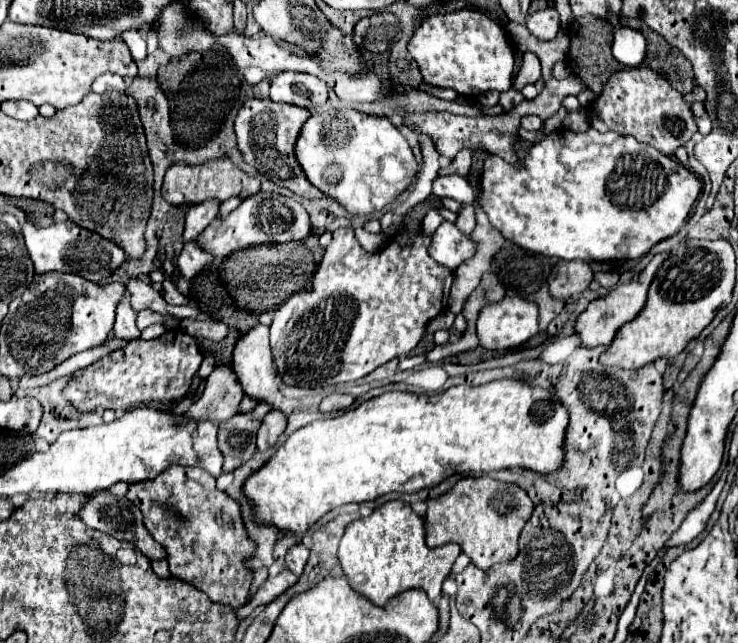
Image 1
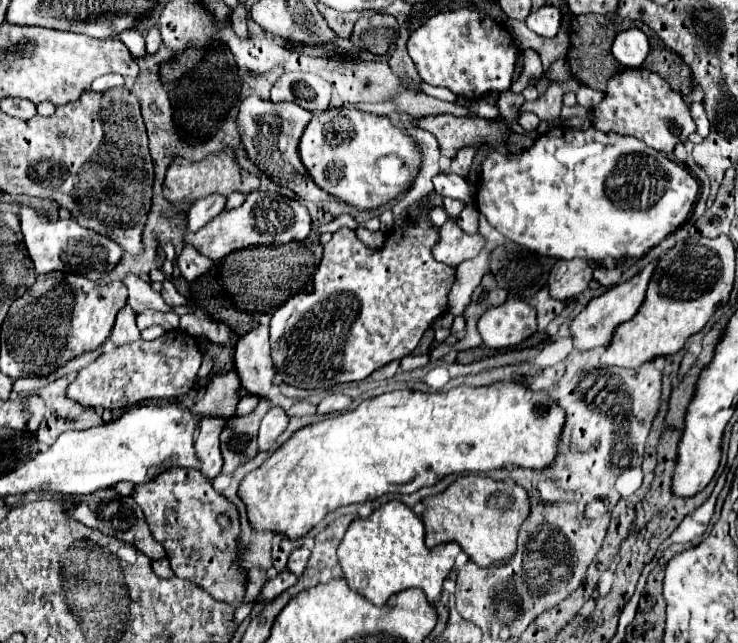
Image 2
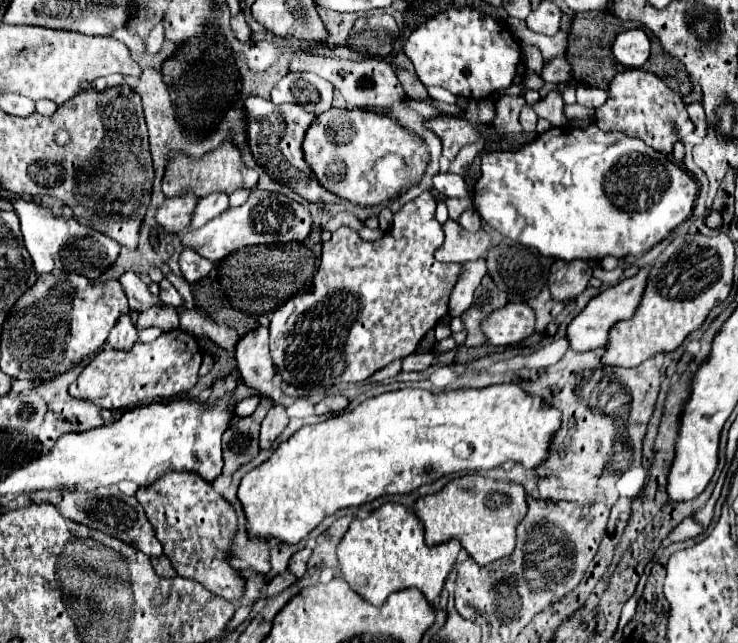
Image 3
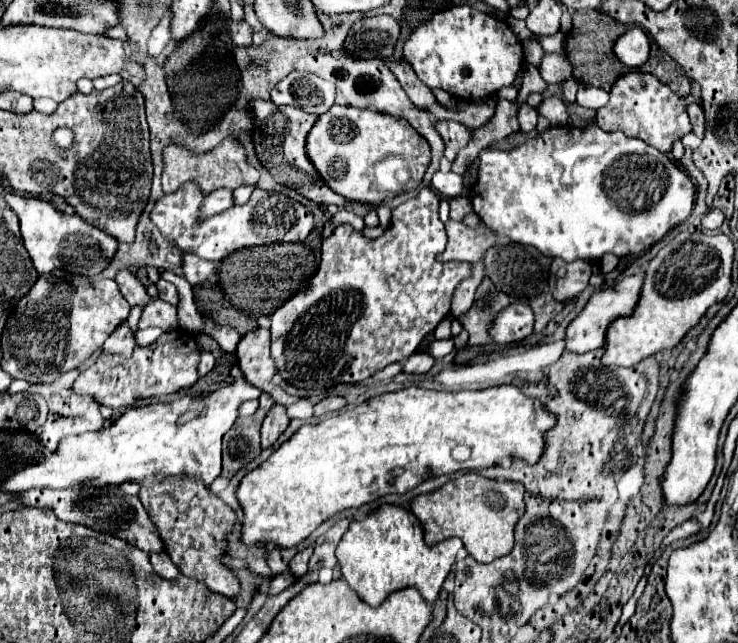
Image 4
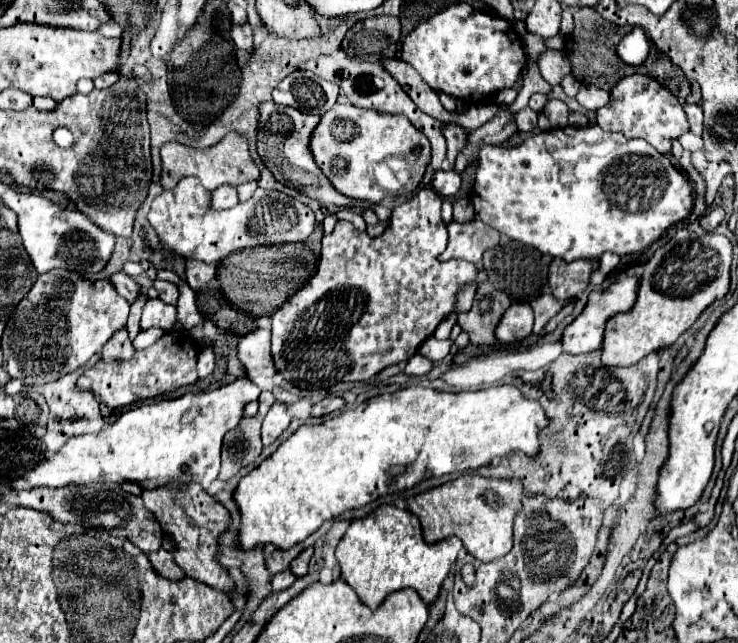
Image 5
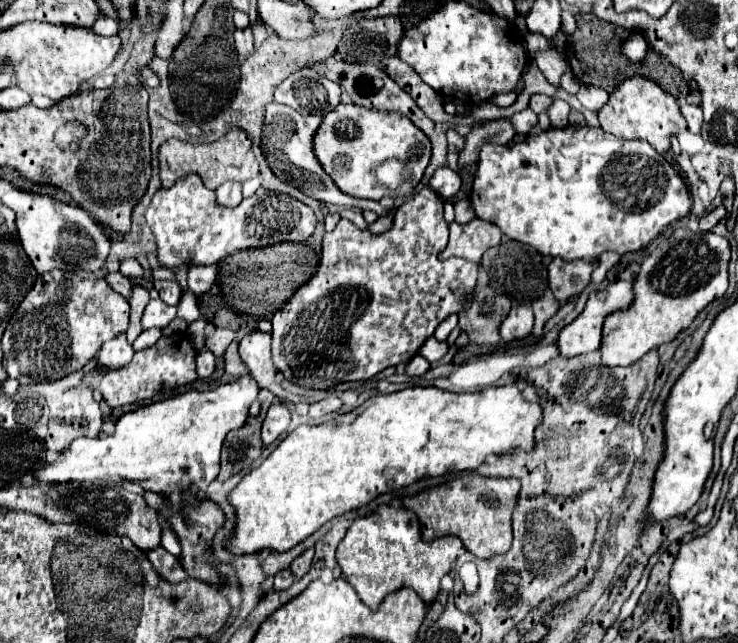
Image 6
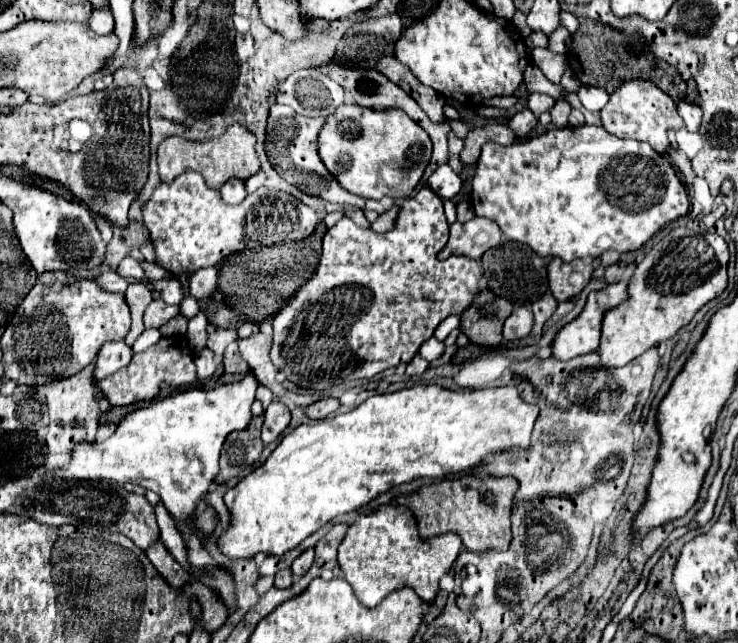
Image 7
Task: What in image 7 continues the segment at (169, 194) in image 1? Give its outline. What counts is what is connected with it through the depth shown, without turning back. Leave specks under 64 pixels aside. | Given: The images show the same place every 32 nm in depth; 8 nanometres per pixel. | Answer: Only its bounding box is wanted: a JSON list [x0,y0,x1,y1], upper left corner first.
[158,124,260,188]

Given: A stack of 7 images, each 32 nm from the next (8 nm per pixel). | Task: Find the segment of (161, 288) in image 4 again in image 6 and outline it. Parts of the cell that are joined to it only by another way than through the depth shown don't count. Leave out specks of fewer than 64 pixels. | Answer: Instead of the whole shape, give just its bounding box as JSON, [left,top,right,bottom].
[154,282,182,306]

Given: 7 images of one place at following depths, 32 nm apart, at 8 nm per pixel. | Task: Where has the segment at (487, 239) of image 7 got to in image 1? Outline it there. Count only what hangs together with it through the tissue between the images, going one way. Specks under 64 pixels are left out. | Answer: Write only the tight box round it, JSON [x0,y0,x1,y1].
[430,222,474,272]

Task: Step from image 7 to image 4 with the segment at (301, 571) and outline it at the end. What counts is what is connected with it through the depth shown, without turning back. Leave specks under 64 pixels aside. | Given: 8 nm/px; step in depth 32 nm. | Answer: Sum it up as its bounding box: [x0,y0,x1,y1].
[290,548,312,578]

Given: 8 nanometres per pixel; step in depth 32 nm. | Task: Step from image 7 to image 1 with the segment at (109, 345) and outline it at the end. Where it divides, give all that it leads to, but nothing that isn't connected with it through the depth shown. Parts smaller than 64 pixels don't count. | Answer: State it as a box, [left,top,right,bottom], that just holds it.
[112,292,140,342]

